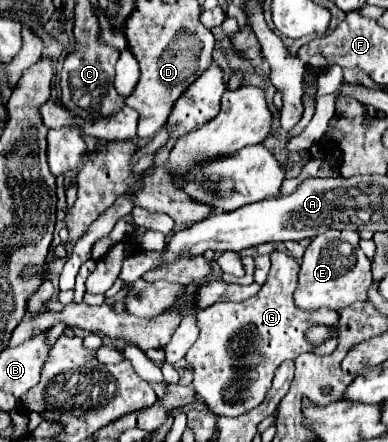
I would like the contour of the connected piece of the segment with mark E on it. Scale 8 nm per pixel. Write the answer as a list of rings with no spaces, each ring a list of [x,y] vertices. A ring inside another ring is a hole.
[[[326,231],[312,239],[306,247],[300,267],[300,285],[296,293],[296,305],[302,309],[328,307],[334,311],[352,305],[354,301],[364,301],[368,287],[372,283],[370,259],[360,249],[358,231]]]

